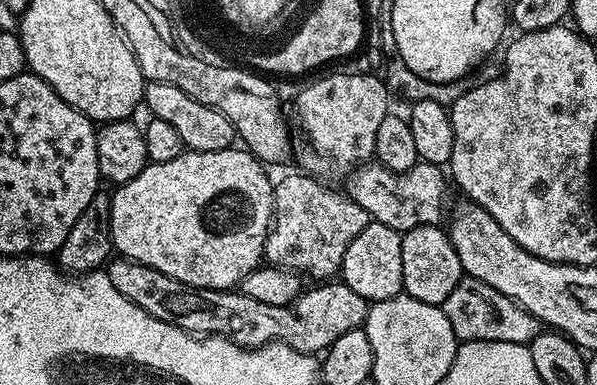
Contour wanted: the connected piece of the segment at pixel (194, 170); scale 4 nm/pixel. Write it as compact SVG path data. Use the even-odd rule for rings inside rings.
M228 148L217 152L201 152L187 150L177 160L164 162L148 161L146 168L133 180L116 185L111 194L111 245L119 250L124 259L140 262L173 280L183 283L184 286L196 286L199 290L229 290L238 287L239 282L249 272L253 272L264 261L263 246L267 242L267 235L273 226L275 217L275 187L273 178L266 174L264 163L260 162L250 150L246 148Z

